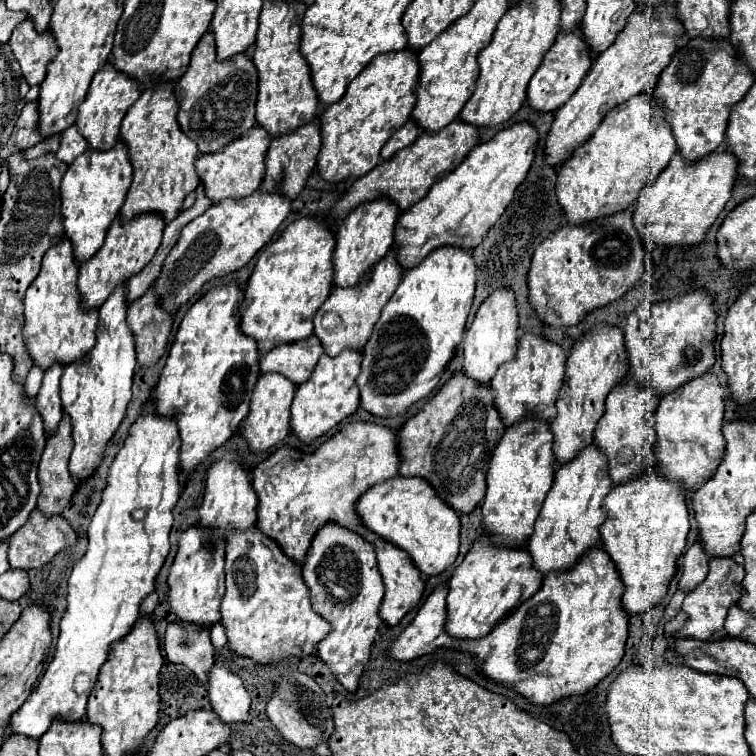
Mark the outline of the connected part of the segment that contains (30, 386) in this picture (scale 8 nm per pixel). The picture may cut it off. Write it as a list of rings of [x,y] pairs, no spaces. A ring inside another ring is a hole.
[[[32,365],[30,373],[28,373],[28,377],[26,377],[26,383],[24,383],[28,397],[34,397],[34,395],[38,393],[40,383],[42,383],[42,375],[44,375],[44,371],[42,371],[38,365]]]

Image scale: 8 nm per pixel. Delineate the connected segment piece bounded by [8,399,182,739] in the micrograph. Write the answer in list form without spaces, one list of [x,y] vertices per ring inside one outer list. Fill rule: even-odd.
[[[148,399],[140,409],[138,419],[132,423],[122,449],[116,453],[108,469],[102,501],[88,527],[88,539],[90,539],[88,551],[74,565],[72,575],[68,579],[68,609],[60,621],[60,637],[56,643],[54,659],[50,661],[40,685],[30,693],[26,703],[10,719],[10,729],[8,729],[10,735],[20,733],[20,735],[38,739],[42,733],[48,731],[50,721],[54,717],[76,721],[86,715],[88,695],[96,683],[102,663],[108,657],[110,645],[122,639],[132,629],[132,623],[140,615],[140,603],[148,593],[154,591],[154,577],[158,575],[170,551],[168,535],[174,523],[172,509],[182,489],[180,445],[182,443],[180,443],[176,419],[170,419],[168,415],[160,415],[154,407],[154,401]]]

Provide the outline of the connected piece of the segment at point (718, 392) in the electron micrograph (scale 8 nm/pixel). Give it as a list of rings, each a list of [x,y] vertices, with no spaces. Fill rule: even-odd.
[[[712,371],[698,375],[672,393],[660,397],[656,409],[658,441],[654,447],[654,463],[658,465],[658,469],[672,479],[682,479],[686,483],[686,489],[696,489],[706,483],[714,475],[726,449],[722,419],[724,389]]]

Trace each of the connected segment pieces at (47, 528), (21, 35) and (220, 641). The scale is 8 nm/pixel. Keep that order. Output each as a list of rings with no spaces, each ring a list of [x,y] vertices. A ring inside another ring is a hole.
[[[38,509],[32,511],[28,523],[24,527],[20,527],[20,531],[16,531],[10,539],[8,539],[8,561],[12,569],[34,569],[34,567],[42,567],[48,561],[52,561],[62,549],[72,547],[78,543],[76,531],[72,529],[72,525],[62,517],[62,515],[52,515],[46,519],[46,515]]]
[[[24,19],[12,31],[10,47],[30,85],[38,85],[44,81],[48,63],[60,51],[52,31],[46,29],[44,33],[38,33],[32,19]]]
[[[218,622],[211,627],[210,637],[215,650],[219,651],[226,646],[227,636],[225,628],[217,628],[217,624],[222,623]]]

